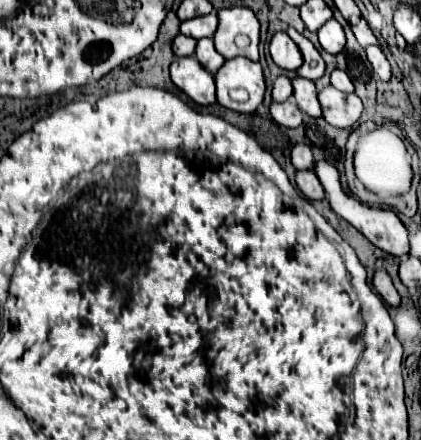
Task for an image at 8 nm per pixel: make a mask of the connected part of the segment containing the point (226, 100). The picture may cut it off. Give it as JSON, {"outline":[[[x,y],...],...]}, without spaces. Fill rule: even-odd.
{"outline":[[[245,57],[225,61],[223,67],[215,73],[215,83],[217,83],[217,103],[227,109],[239,113],[253,113],[263,101],[265,93],[263,69],[259,63],[253,63]]]}

